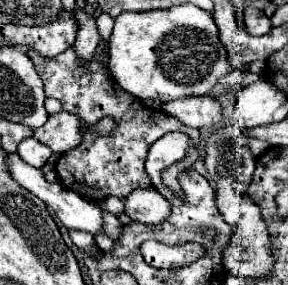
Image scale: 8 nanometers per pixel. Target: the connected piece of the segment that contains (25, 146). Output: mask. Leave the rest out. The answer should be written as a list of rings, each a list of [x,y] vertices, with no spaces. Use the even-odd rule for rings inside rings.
[[[28,137],[28,139],[24,139],[24,141],[20,141],[20,145],[18,145],[18,155],[28,163],[28,165],[32,165],[32,167],[42,167],[46,161],[48,161],[48,157],[52,155],[52,151],[48,151],[48,147],[44,147],[42,143],[36,143],[36,139],[34,137]]]

